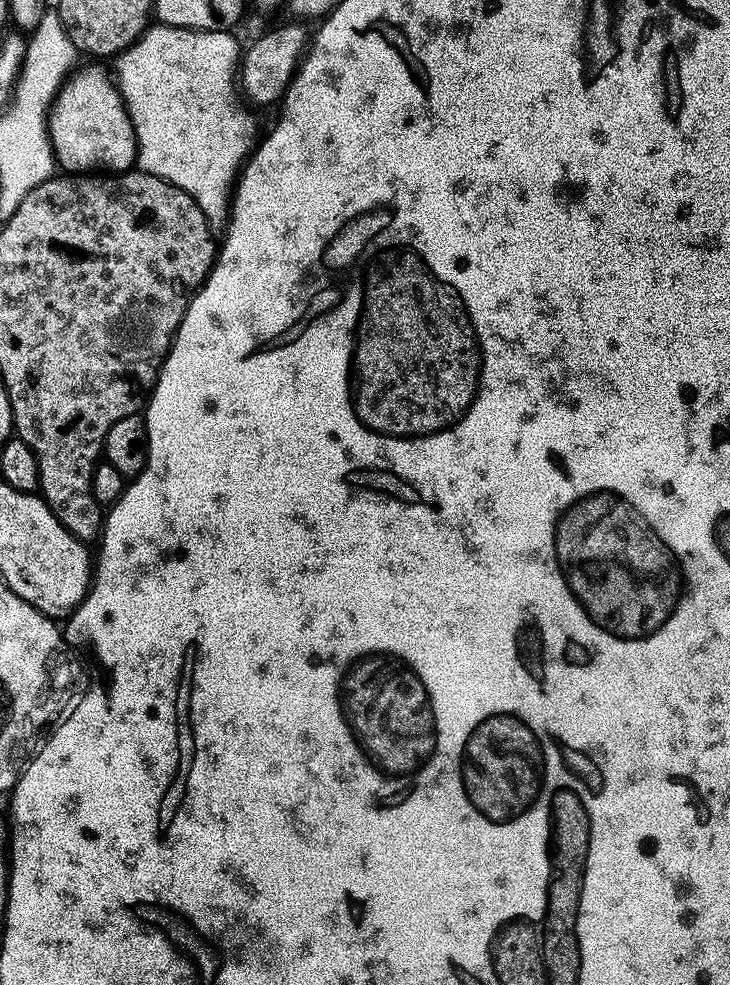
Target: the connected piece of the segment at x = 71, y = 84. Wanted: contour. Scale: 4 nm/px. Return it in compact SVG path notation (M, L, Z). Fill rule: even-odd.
M88 62L85 68L77 67L61 84L51 108L46 113L48 121L48 140L52 143L52 154L57 165L60 164L68 174L92 174L97 170L105 173L127 172L136 164L136 135L120 98L120 89L113 77L99 68L99 63Z

